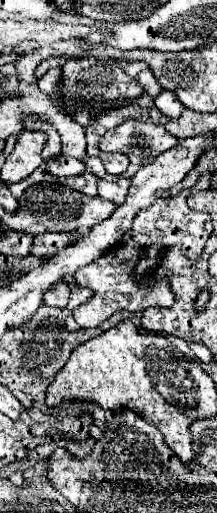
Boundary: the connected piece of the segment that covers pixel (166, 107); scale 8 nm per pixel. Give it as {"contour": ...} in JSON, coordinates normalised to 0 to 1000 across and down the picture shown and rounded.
{"contour":[[[742,177],[724,189],[714,189],[714,209],[770,224],[770,228],[816,228],[843,212],[834,212],[834,201],[816,201],[816,189],[788,185],[788,177]]]}

